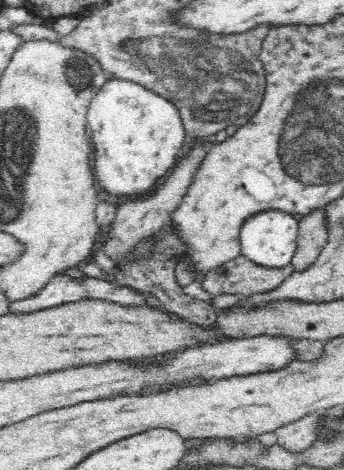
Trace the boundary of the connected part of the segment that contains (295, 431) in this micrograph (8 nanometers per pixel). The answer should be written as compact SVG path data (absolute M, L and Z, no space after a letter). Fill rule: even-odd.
M323 412L313 413L274 430L277 445L293 454L306 451L316 441L315 428L322 414Z

